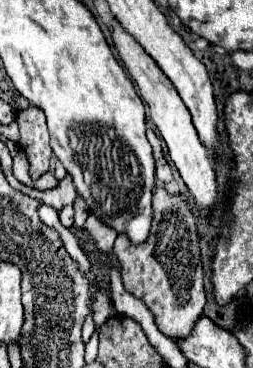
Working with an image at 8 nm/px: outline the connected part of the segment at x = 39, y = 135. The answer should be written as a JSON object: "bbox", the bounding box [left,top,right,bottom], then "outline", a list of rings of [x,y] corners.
{"bbox":[17,106,53,180],"outline":[[[29,106],[27,110],[21,110],[17,114],[19,124],[19,146],[27,156],[29,162],[29,176],[33,180],[41,178],[49,170],[49,162],[53,156],[53,150],[49,146],[49,132],[45,124],[45,114],[41,110]]]}

